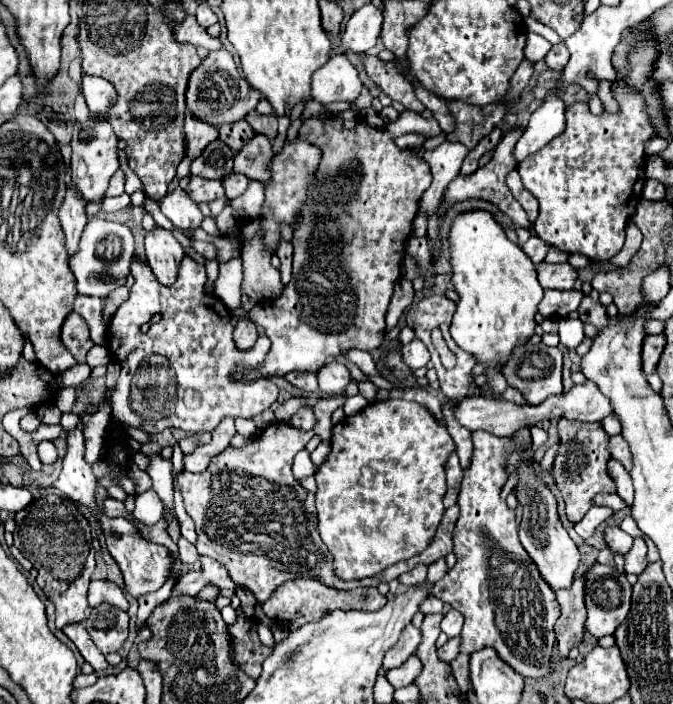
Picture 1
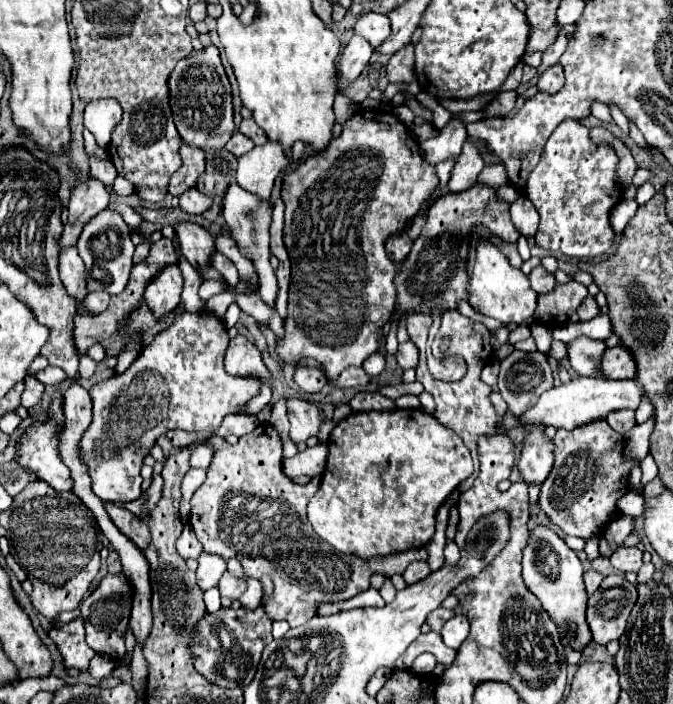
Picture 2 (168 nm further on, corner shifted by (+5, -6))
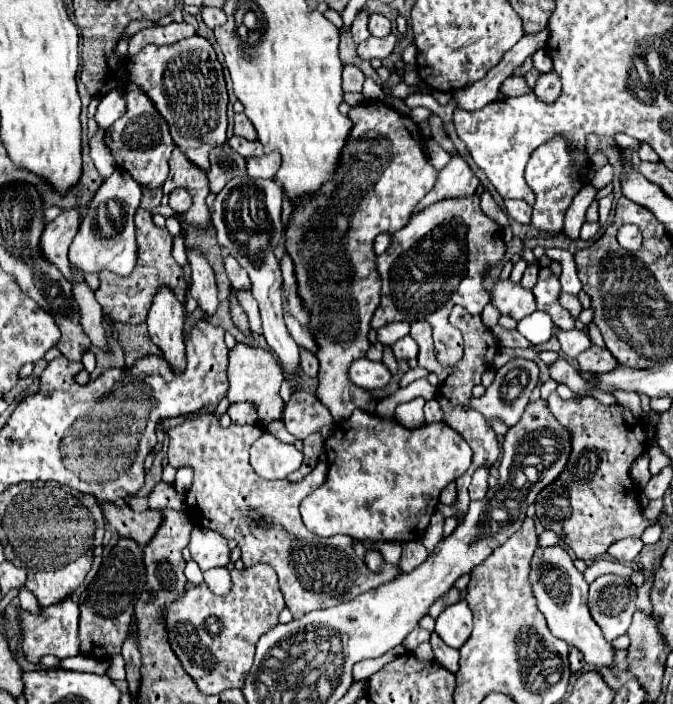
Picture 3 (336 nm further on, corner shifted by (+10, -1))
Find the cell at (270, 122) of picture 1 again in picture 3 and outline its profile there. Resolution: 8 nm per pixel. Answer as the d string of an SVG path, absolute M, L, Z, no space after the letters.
M240 113L234 117L234 133L240 135L240 137L248 137L248 139L256 139L256 131L254 131L254 125L250 123L250 119Z

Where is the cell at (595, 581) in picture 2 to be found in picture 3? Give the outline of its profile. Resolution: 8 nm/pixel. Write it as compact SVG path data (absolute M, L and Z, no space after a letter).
M596 559L588 565L588 569L584 571L584 577L586 579L598 579L600 575L606 575L606 573L616 573L616 575L624 575L624 577L630 577L632 575L632 567L628 565L622 565L618 561L608 561L608 559Z

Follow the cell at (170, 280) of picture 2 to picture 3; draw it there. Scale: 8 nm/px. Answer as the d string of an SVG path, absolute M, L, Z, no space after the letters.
M160 287L154 295L154 301L148 311L148 333L150 339L162 349L162 355L172 365L172 369L180 371L186 365L184 353L184 305L168 287Z

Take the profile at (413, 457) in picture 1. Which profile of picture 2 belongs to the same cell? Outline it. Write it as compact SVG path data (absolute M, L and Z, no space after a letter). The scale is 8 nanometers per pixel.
M423 410L355 412L333 428L327 446L327 468L317 494L307 504L307 518L313 530L339 552L365 560L425 546L435 534L437 508L473 474L473 460L461 436Z

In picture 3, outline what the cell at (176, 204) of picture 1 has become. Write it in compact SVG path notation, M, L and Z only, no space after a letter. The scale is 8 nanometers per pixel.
M190 249L186 251L188 263L192 269L192 285L190 285L190 295L198 301L198 305L206 311L206 315L212 315L218 305L216 297L216 279L214 271L202 251Z

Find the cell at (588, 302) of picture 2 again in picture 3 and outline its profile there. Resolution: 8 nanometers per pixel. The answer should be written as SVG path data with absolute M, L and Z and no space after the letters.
M562 293L562 295L560 295L560 303L562 303L562 307L564 307L564 309L568 309L568 311L570 311L570 315L574 315L574 319L576 319L576 317L580 315L580 311L582 311L582 305L580 305L578 295Z

